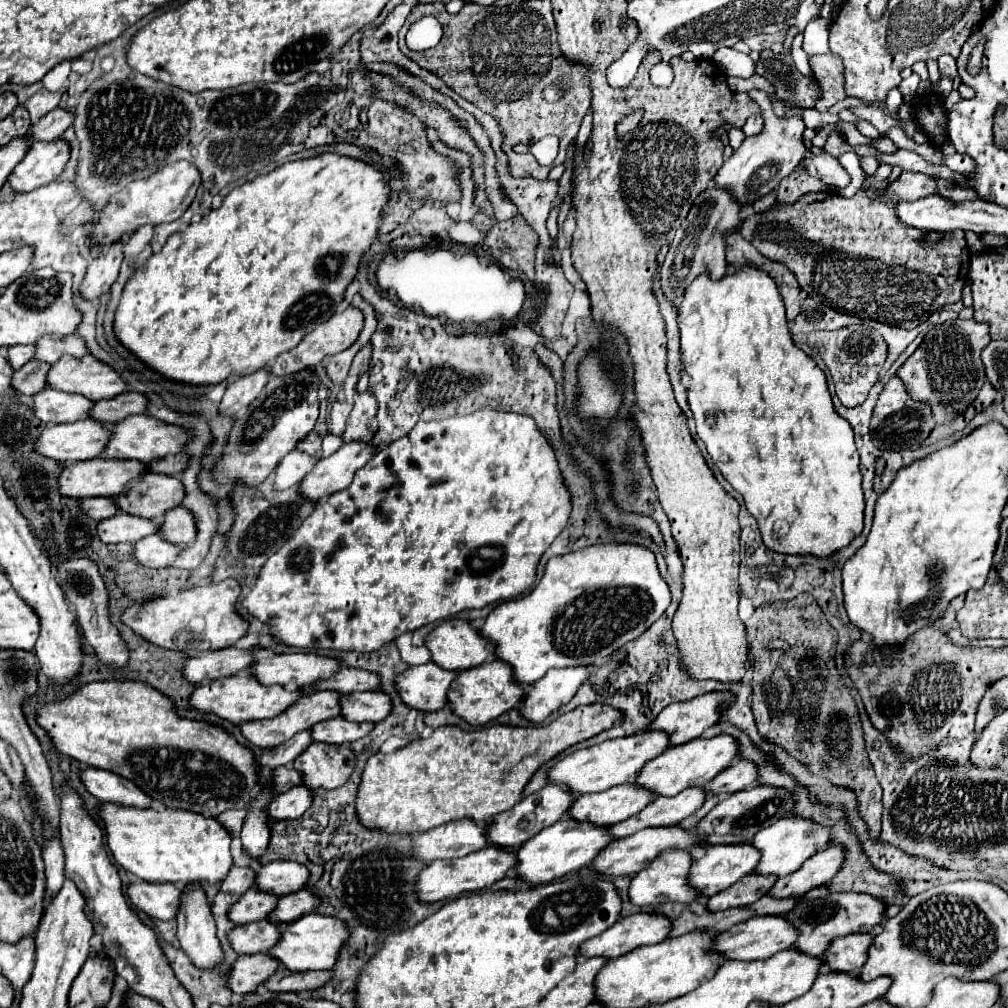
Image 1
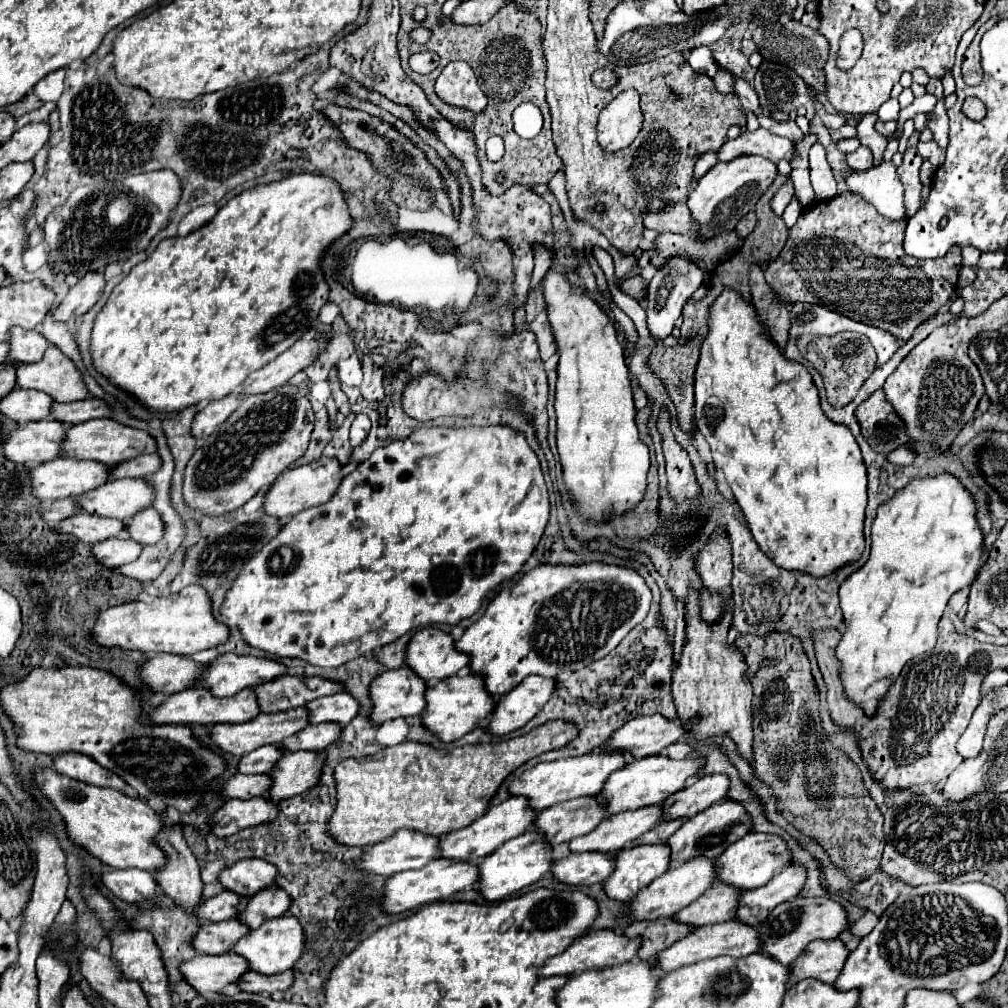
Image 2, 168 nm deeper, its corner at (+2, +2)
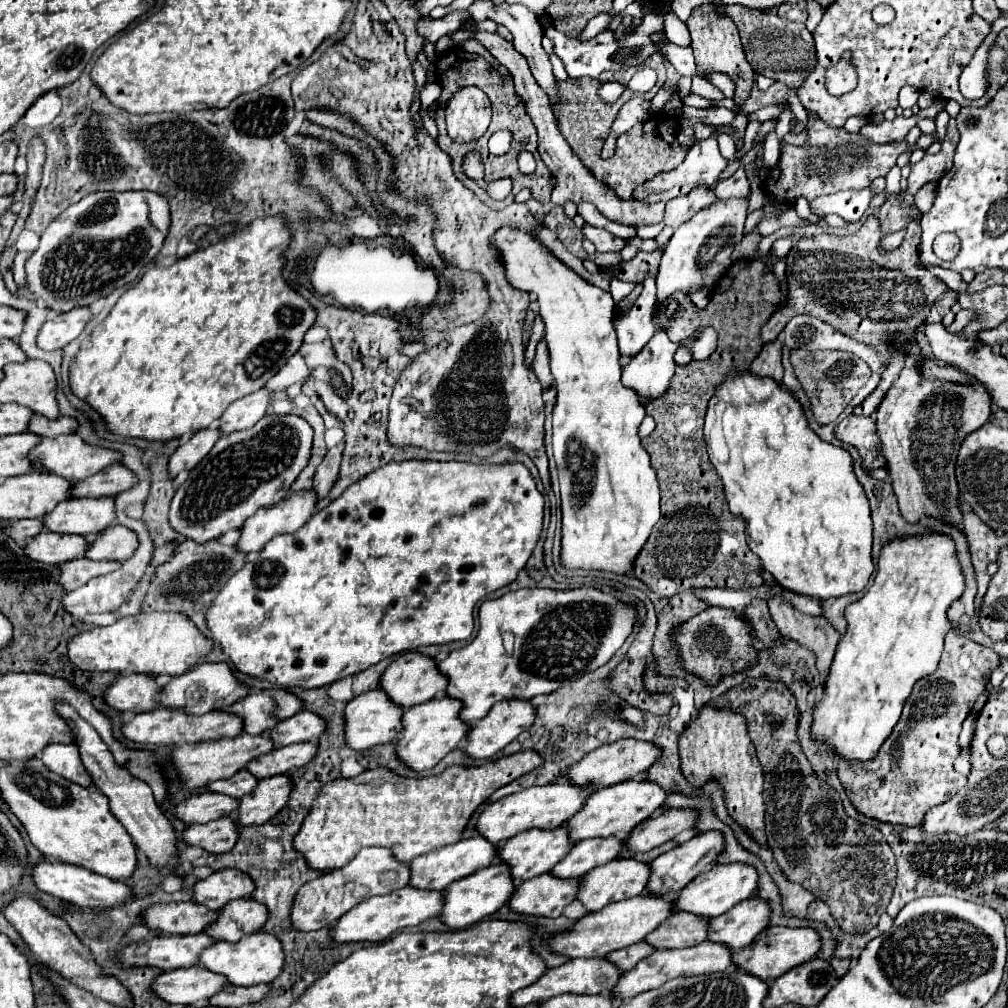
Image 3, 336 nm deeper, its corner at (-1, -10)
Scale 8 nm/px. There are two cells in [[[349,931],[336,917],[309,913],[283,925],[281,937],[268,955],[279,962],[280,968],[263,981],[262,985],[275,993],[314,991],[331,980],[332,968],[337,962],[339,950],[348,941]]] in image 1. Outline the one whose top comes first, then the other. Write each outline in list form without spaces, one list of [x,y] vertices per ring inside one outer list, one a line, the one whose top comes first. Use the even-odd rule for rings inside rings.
[[[309,913],[291,923],[283,925],[281,937],[268,955],[274,957],[280,966],[289,972],[309,970],[332,970],[342,950],[343,944],[348,941],[349,931],[336,917]]]
[[[280,967],[273,975],[263,981],[262,985],[275,993],[297,993],[299,991],[314,991],[331,980],[332,970],[309,970],[289,972]]]

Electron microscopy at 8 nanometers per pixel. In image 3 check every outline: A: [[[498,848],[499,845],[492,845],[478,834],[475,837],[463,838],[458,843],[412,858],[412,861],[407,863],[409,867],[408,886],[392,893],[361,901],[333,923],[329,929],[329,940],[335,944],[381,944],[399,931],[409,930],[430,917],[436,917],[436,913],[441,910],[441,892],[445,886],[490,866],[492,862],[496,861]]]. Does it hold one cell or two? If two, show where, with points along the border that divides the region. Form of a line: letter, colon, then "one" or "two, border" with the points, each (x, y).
A: two, border (408, 887), (424, 890), (440, 892)

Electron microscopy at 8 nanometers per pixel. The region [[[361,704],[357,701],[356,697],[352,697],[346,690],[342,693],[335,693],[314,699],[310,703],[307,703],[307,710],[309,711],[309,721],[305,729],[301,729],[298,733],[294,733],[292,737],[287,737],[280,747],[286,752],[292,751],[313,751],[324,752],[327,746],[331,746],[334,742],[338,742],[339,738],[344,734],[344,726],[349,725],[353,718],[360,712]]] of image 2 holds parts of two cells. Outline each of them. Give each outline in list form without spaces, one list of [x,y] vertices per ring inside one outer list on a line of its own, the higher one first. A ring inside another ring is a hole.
[[[346,690],[307,703],[310,723],[335,722],[347,726],[360,712],[361,704]]]
[[[335,722],[310,723],[307,724],[305,729],[301,729],[298,733],[294,733],[292,737],[284,739],[280,743],[280,747],[283,747],[286,752],[299,750],[324,752],[327,746],[338,742],[342,734],[344,734],[344,726]]]

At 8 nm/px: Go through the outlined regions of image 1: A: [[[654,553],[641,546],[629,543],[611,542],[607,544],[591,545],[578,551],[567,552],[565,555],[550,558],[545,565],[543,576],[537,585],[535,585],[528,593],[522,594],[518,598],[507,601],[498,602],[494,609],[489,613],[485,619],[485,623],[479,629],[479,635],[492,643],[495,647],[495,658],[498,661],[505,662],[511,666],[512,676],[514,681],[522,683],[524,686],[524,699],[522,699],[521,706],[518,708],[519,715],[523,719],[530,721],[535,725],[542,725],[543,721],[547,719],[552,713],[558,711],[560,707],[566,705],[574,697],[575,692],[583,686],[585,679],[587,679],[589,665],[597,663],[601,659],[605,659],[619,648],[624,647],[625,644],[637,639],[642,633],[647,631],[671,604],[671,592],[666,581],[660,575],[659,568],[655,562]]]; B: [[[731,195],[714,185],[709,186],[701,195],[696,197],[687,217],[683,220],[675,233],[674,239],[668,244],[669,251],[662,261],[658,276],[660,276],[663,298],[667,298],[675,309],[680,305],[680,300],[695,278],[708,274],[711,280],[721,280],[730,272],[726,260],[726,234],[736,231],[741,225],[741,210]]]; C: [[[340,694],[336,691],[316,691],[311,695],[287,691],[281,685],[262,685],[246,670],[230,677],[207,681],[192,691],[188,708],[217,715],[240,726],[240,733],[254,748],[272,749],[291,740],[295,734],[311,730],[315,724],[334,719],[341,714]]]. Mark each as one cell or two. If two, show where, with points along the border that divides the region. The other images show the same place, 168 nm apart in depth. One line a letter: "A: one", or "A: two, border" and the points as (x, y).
A: two, border (586, 668), (584, 666), (554, 667), (525, 687)
B: one
C: two, border (302, 695), (279, 714), (245, 721), (239, 725)

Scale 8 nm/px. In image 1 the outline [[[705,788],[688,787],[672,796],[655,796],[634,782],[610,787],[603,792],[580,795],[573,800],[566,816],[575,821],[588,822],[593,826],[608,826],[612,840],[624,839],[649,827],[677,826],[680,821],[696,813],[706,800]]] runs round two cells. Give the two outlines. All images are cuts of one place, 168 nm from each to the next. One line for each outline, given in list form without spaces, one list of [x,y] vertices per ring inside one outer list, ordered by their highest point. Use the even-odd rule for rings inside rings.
[[[634,782],[623,783],[603,792],[574,798],[566,816],[593,826],[611,826],[636,815],[653,799],[656,799],[654,792],[649,792],[643,786]]]
[[[688,787],[672,796],[656,796],[642,811],[628,819],[608,826],[612,840],[624,839],[649,827],[677,826],[680,821],[696,813],[706,800],[705,788]]]

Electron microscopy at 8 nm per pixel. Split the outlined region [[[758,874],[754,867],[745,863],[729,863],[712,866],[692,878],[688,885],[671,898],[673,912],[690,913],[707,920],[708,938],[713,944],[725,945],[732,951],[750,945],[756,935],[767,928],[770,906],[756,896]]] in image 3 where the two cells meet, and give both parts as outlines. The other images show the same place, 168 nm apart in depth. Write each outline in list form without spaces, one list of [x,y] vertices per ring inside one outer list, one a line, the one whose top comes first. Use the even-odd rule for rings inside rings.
[[[745,863],[715,864],[711,869],[704,870],[702,874],[697,874],[697,877],[692,878],[688,885],[675,893],[671,898],[672,909],[673,912],[690,913],[701,920],[710,921],[728,912],[741,901],[751,899],[756,892],[757,884],[757,871],[750,865],[745,865]]]
[[[756,896],[751,899],[741,901],[728,912],[721,914],[719,917],[708,922],[708,938],[713,944],[725,945],[725,948],[732,951],[744,946],[750,945],[756,935],[762,933],[767,928],[770,916],[770,906],[768,902],[763,901]]]

